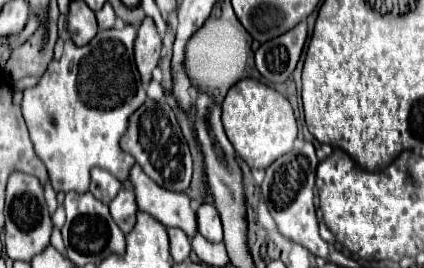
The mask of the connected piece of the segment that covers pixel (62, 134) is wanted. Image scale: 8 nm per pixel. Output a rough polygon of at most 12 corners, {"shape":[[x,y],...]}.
{"shape":[[136,29],[66,39],[20,105],[50,183],[126,181]]}

